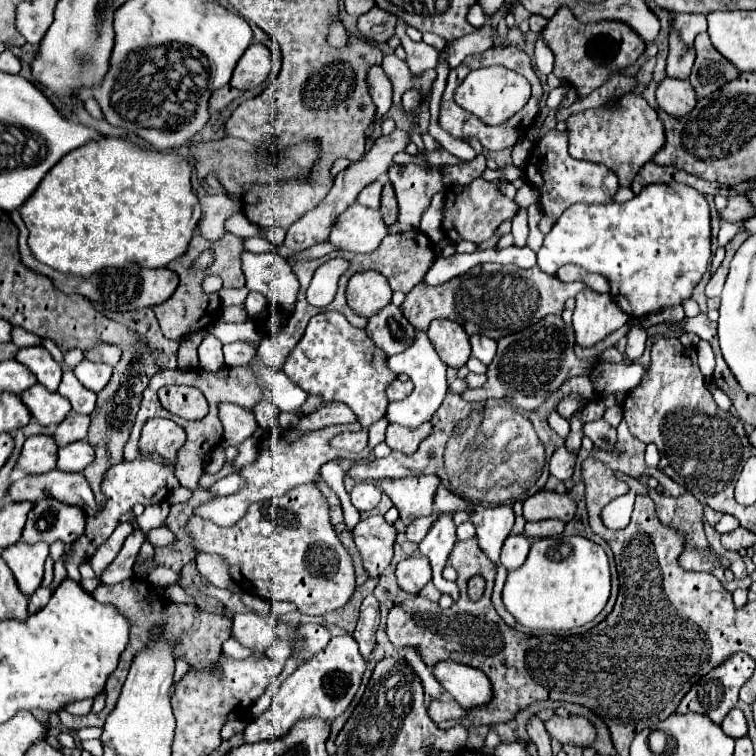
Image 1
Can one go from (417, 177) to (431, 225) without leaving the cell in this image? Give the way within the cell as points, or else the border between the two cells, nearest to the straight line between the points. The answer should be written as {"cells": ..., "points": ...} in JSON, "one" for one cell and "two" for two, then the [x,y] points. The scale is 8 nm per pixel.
{"cells":"two","points":[[419,229],[423,213],[428,209],[428,206],[431,204],[431,199],[437,193],[444,192]]}

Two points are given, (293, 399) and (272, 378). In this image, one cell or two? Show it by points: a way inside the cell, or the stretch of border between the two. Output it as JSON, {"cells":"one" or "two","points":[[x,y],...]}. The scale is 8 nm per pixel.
{"cells":"one","points":[[283,388]]}

